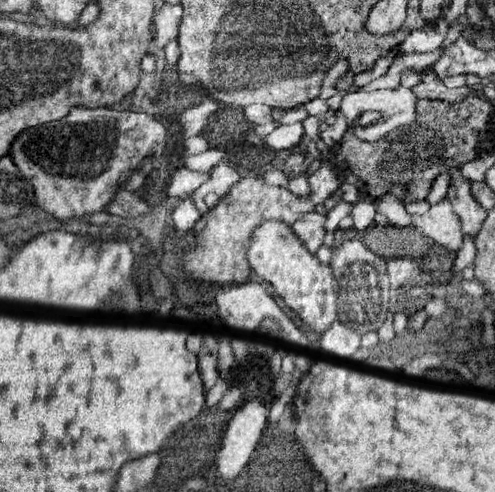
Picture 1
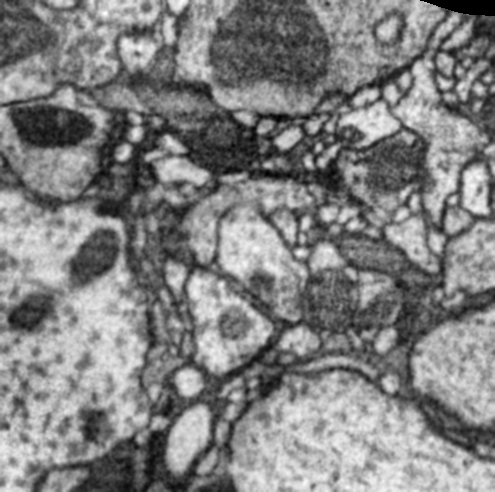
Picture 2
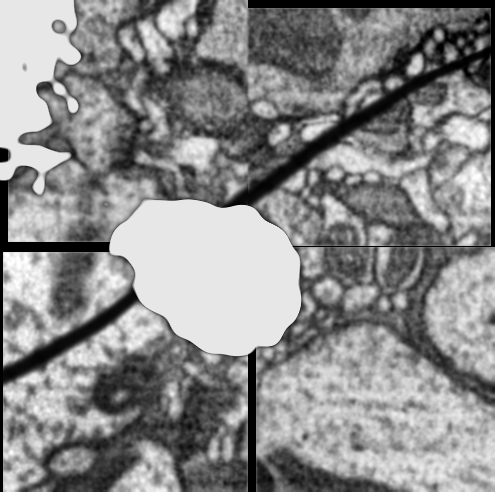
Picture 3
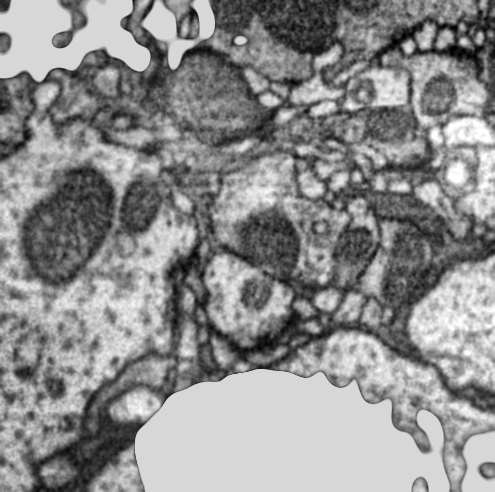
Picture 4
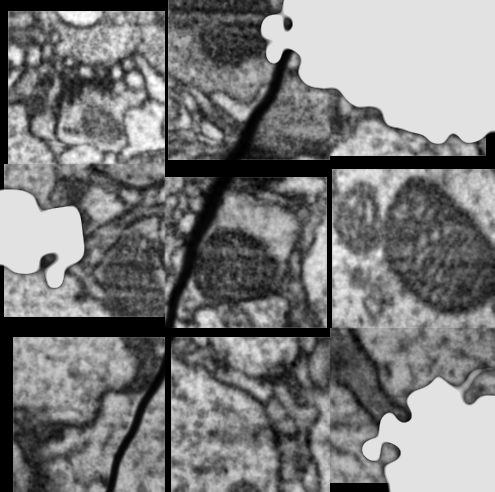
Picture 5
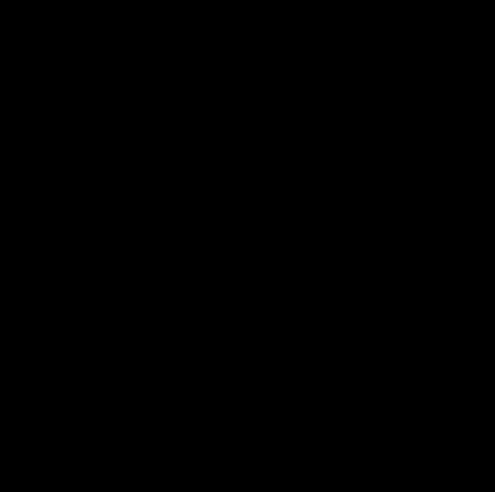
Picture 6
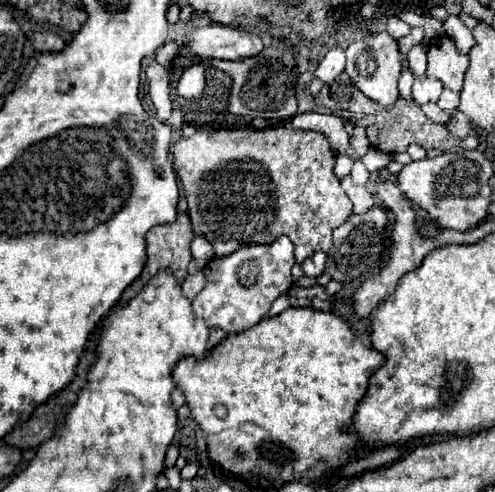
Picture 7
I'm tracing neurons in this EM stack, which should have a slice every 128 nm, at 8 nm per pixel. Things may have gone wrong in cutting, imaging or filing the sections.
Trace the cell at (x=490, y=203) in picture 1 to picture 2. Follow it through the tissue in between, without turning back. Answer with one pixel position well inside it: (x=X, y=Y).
(x=455, y=220)

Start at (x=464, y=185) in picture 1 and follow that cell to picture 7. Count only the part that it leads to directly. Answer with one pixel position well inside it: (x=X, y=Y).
(x=445, y=63)

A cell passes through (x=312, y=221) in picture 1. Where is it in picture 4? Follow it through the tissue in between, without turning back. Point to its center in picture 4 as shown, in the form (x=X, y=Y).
(x=312, y=187)

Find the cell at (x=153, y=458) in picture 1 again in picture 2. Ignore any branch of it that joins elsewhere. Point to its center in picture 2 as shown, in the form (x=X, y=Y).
(x=56, y=486)

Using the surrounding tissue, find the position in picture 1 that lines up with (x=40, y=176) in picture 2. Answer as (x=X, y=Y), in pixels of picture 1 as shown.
(x=59, y=204)

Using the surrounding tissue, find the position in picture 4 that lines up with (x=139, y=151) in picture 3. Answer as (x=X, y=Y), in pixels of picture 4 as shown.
(x=123, y=141)

